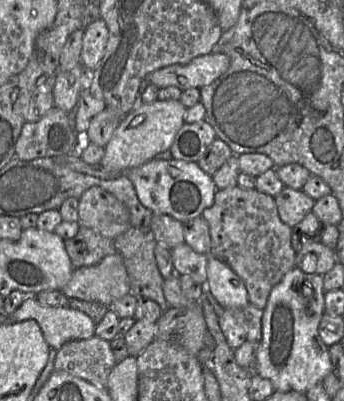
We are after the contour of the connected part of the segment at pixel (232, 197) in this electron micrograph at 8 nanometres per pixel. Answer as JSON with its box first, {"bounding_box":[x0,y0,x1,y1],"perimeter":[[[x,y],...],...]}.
{"bounding_box":[202,185,296,310],"perimeter":[[[238,185],[217,189],[212,206],[203,211],[202,217],[208,223],[210,231],[209,257],[226,263],[243,280],[249,304],[264,310],[272,288],[295,267],[296,258],[291,245],[291,228],[280,220],[274,198],[256,189],[244,189]]]}

